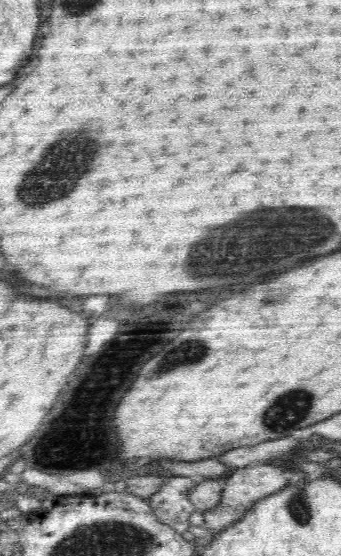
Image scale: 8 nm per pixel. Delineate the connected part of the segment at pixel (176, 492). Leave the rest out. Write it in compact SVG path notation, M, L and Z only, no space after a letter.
M203 476L164 477L164 486L149 497L157 522L170 526L181 535L188 531L190 515L197 513L194 503L188 499L188 492L203 479Z

